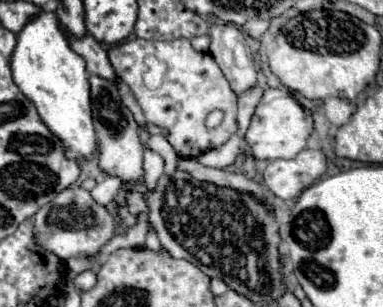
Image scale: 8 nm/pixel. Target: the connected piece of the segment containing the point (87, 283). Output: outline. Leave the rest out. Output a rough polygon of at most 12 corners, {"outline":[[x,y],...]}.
{"outline":[[83,272],[73,279],[77,290],[89,290],[97,282],[95,272]]}

